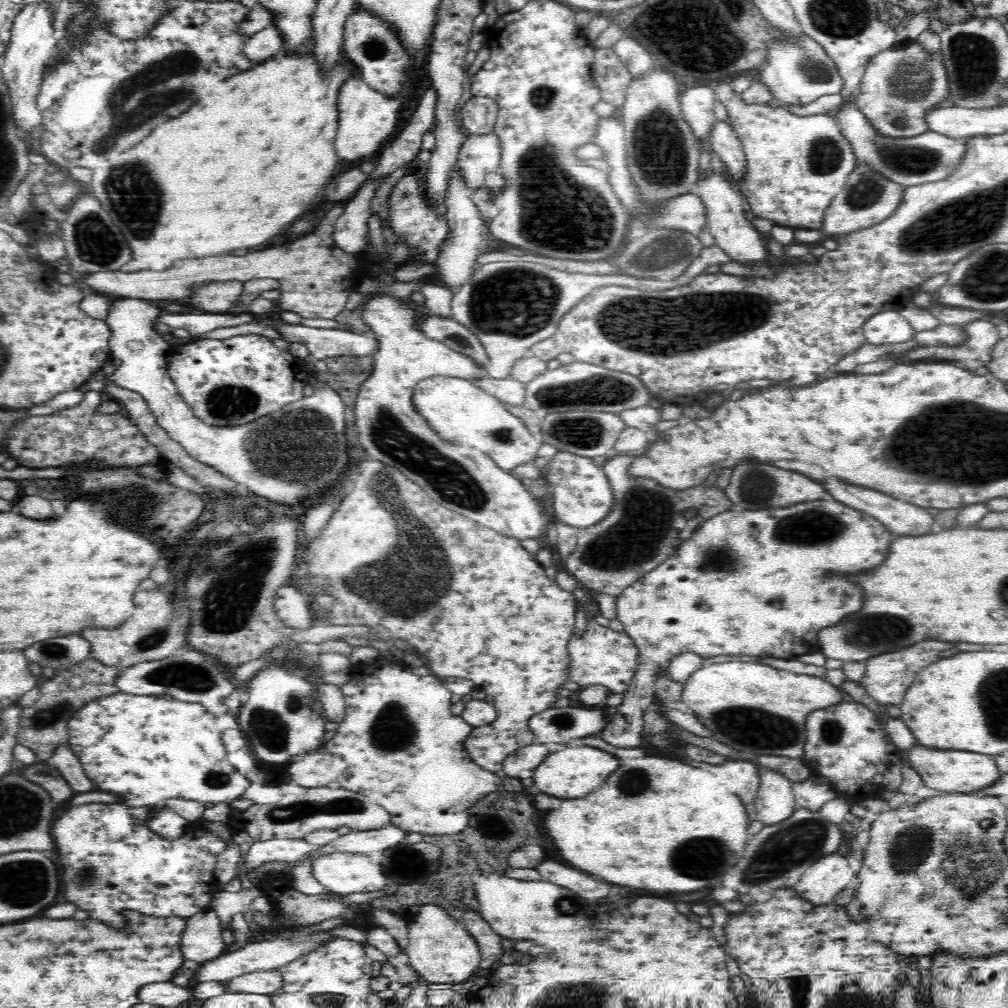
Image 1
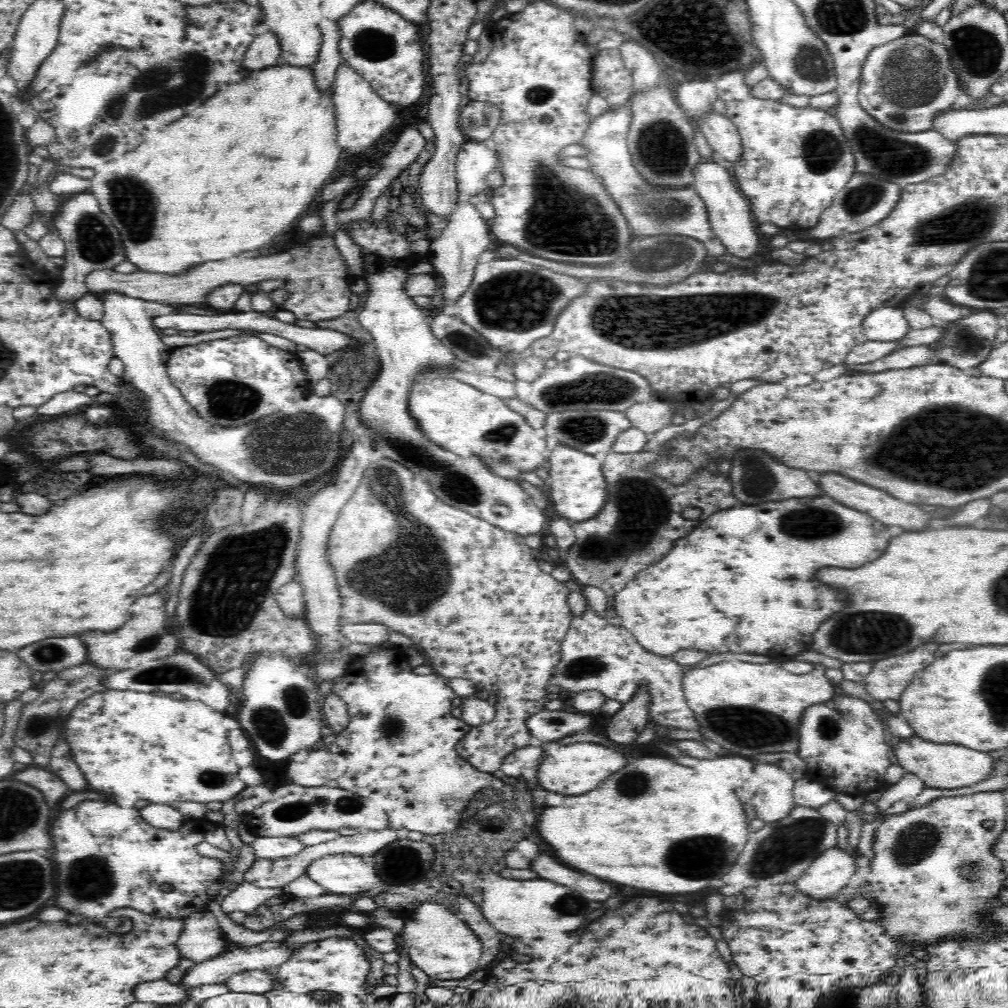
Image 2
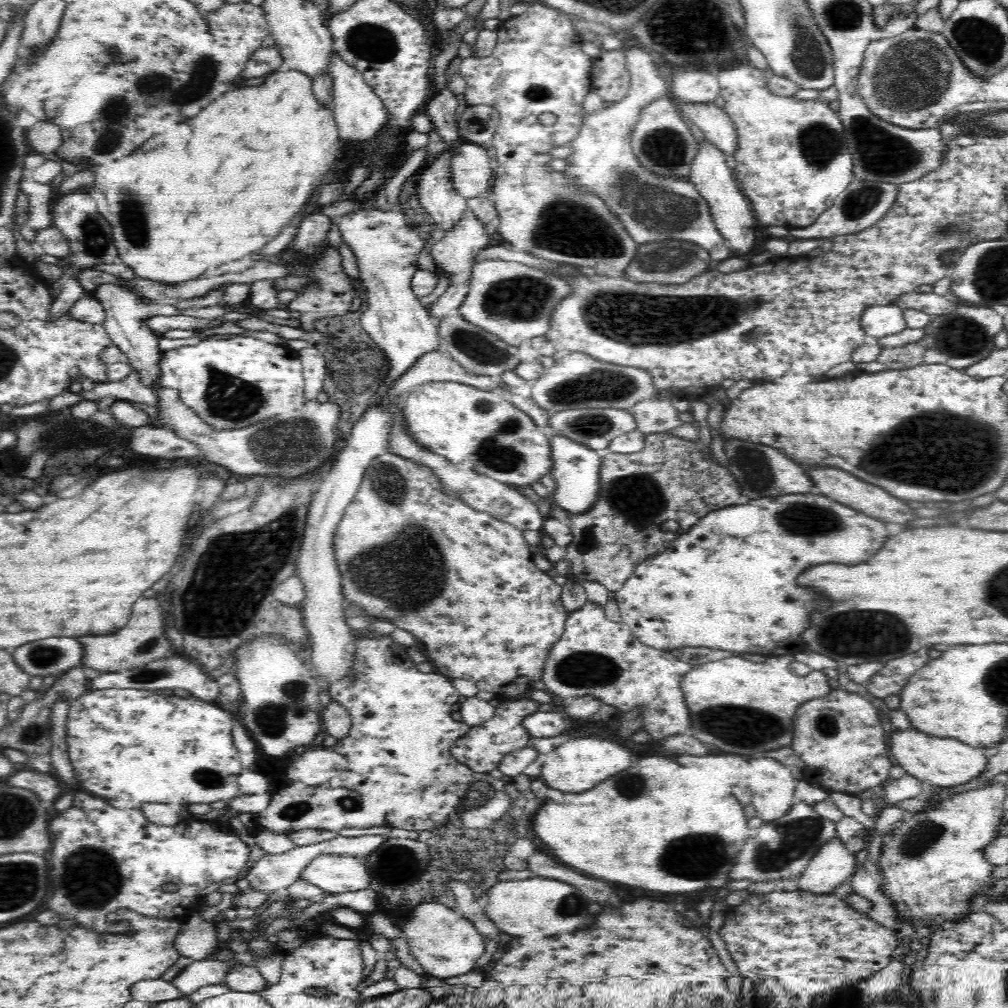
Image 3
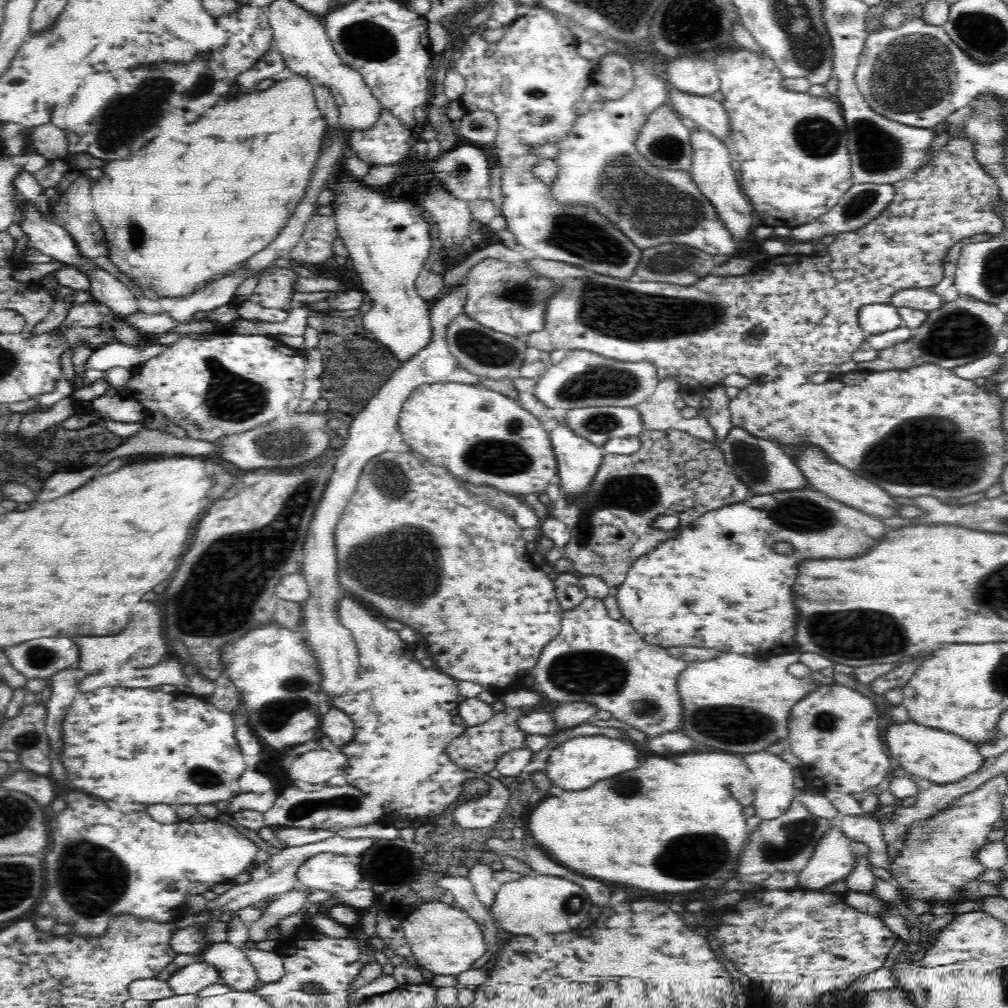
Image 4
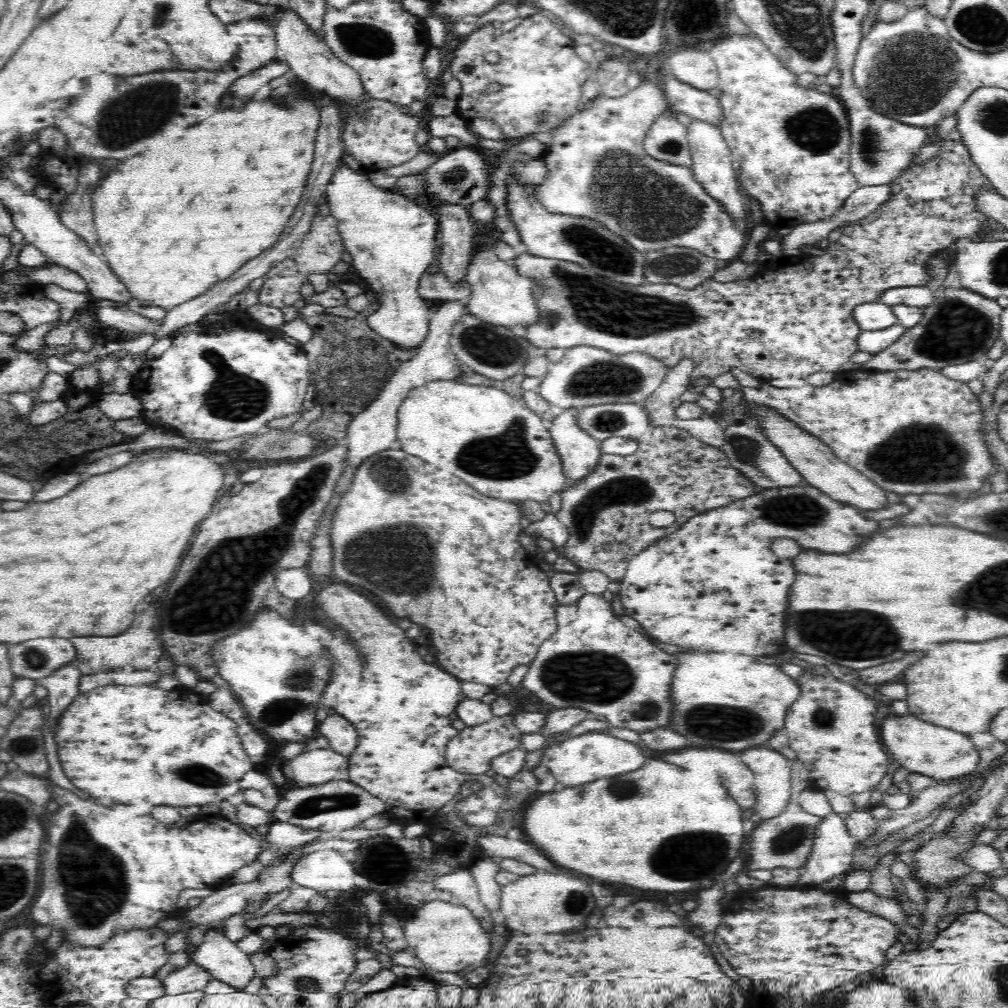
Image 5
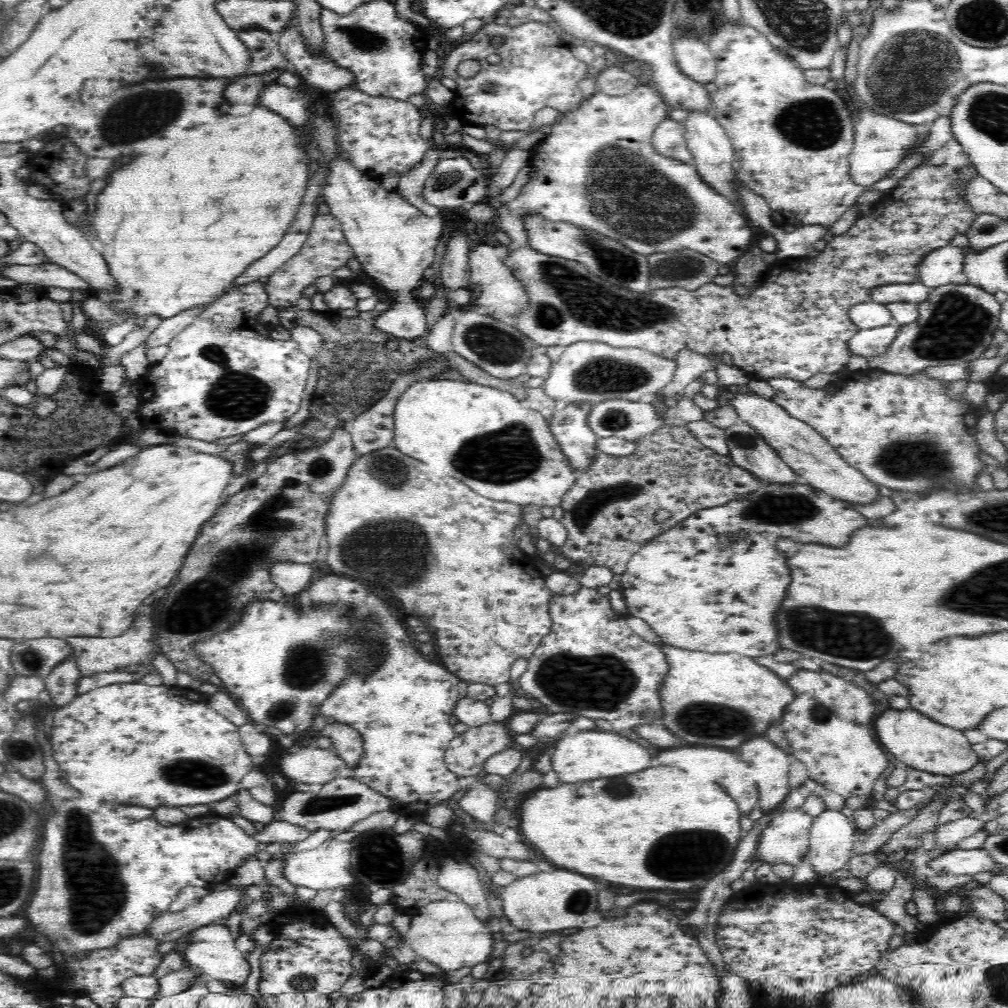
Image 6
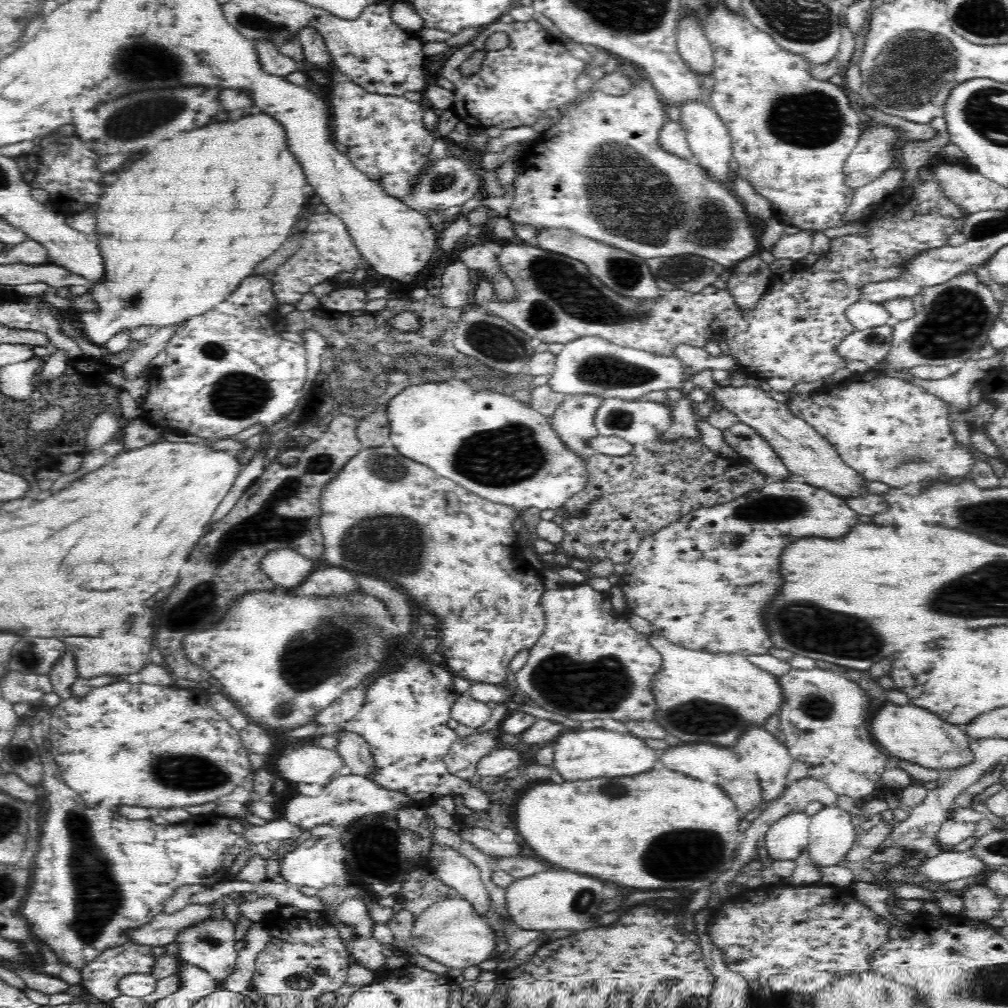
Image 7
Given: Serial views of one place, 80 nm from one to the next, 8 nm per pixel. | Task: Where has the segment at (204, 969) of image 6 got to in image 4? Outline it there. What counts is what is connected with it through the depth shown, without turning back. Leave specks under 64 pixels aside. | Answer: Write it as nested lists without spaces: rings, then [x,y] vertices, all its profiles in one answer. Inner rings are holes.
[[[228,941],[208,945],[198,956],[206,964],[219,970],[220,982],[238,991],[250,991],[261,985],[256,970],[246,958],[244,949],[240,949]]]

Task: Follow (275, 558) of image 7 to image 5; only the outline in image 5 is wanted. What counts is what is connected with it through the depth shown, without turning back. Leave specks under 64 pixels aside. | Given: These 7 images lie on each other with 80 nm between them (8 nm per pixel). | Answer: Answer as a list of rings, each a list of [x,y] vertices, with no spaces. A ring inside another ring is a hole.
[[[308,567],[282,569],[276,573],[275,587],[286,598],[299,602],[312,592],[312,582]]]

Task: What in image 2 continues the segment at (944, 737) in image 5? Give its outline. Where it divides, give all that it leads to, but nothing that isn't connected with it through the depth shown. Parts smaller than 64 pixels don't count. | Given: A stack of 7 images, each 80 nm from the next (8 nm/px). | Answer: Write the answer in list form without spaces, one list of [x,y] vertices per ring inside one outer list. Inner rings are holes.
[[[916,735],[908,740],[891,741],[891,748],[905,772],[916,774],[925,783],[926,788],[953,790],[978,784],[990,778],[990,773],[996,765],[992,756],[986,752],[972,750],[958,744],[929,742]]]

